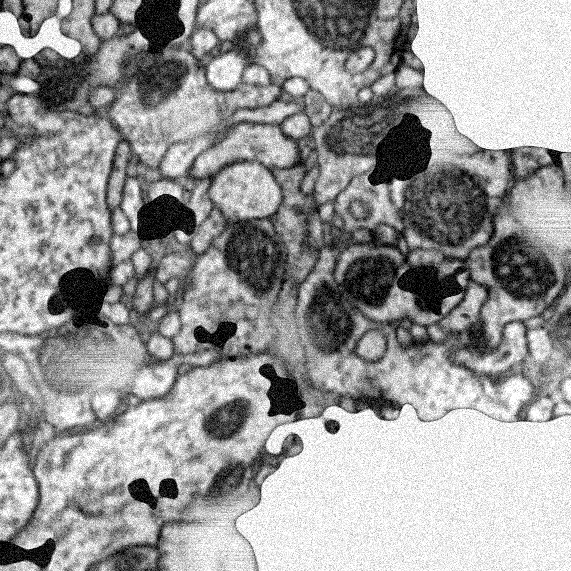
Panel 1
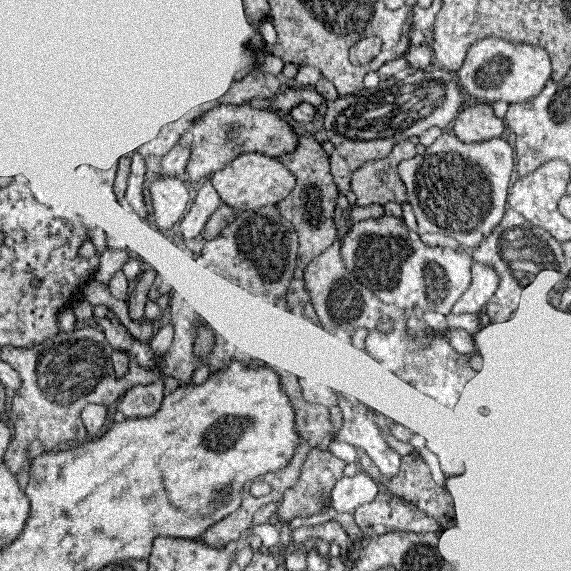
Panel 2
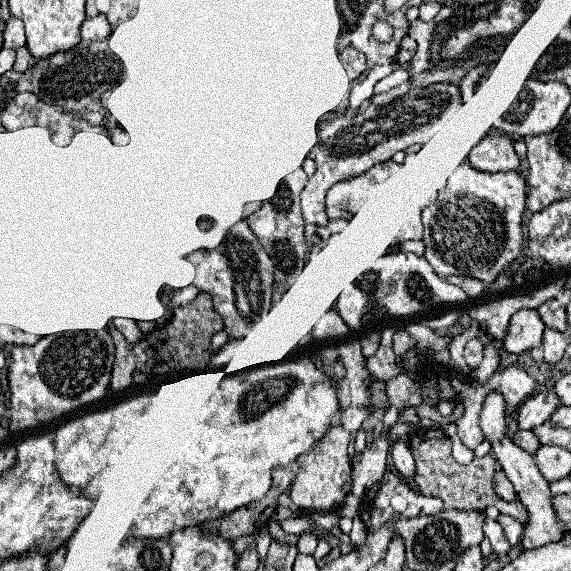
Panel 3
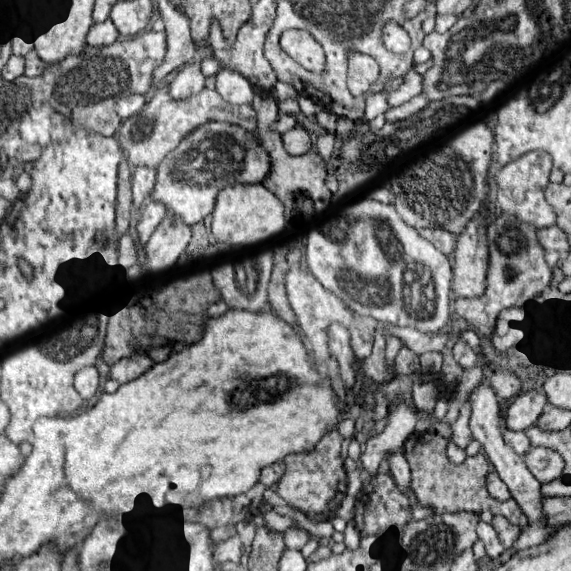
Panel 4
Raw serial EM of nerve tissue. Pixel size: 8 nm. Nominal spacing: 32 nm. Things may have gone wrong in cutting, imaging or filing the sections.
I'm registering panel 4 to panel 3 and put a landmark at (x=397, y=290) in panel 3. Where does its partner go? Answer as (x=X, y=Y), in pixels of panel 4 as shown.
(x=368, y=245)

